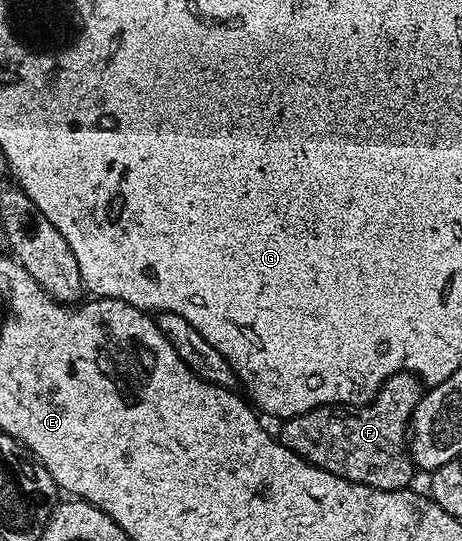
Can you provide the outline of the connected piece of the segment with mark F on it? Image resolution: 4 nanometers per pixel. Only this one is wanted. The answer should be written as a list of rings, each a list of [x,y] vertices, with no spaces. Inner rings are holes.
[[[394,374],[379,389],[373,401],[365,406],[318,406],[295,418],[286,419],[277,430],[277,437],[297,456],[301,456],[311,466],[319,466],[333,476],[341,476],[350,482],[365,484],[374,490],[401,490],[412,485],[411,477],[417,474],[417,467],[409,454],[409,427],[417,404],[423,398],[425,386],[418,377],[409,374]]]

